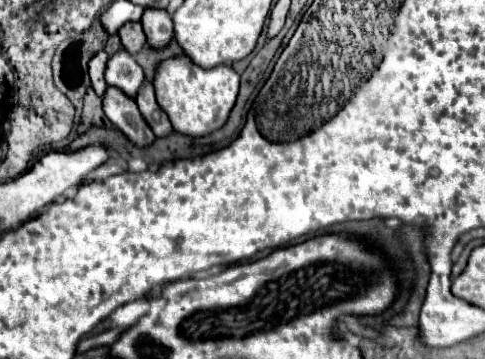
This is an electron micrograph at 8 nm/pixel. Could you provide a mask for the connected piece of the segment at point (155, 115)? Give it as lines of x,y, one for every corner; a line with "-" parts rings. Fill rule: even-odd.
144,83
136,105
144,117
144,121
150,125
150,129
154,131
156,137
168,137
172,133
172,123
168,119
168,115
160,109
160,105
156,103
156,95
154,95
154,87
150,83

